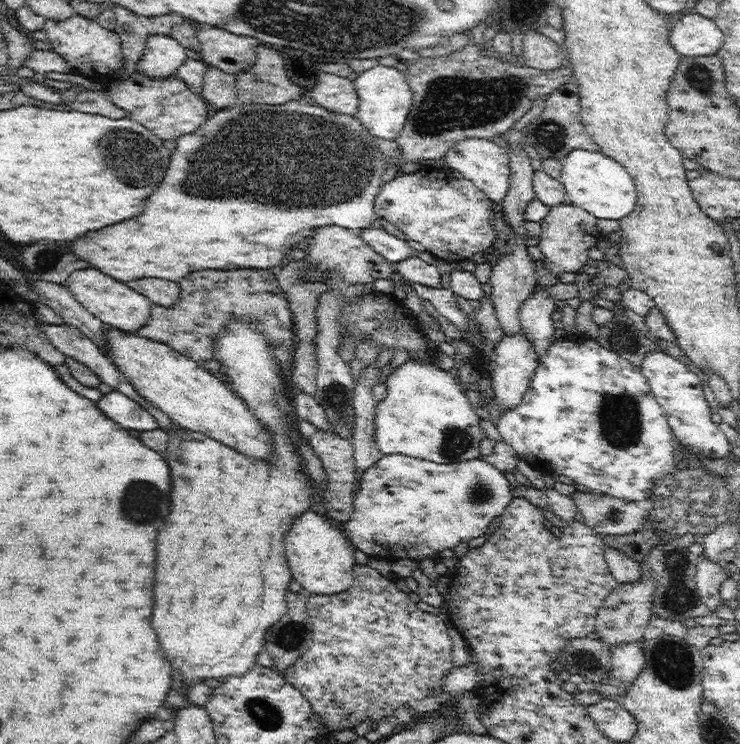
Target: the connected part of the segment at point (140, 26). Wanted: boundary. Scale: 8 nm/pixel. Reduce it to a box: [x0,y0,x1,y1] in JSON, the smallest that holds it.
[114,8,175,78]

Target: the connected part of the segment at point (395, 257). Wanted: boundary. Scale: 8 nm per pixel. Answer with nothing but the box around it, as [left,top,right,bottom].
[356,226,416,265]

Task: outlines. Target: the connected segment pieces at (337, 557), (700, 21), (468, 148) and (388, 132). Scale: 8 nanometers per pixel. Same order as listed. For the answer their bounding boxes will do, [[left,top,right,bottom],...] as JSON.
[[286,512,356,595],[669,13,723,58],[443,135,510,203],[352,64,411,140]]

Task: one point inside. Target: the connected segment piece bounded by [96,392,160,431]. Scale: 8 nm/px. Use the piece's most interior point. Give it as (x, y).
(129, 414)

